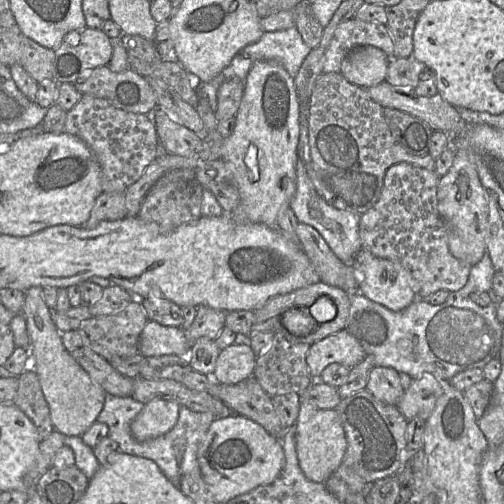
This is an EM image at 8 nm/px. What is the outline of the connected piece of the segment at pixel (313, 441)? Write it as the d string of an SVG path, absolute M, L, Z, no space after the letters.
M300 398L296 426L296 452L299 466L312 482L325 483L342 464L347 449L347 440L341 419L335 409L318 409Z

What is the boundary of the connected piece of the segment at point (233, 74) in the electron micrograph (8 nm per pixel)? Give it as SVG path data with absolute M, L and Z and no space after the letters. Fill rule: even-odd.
M296 26L281 31L264 32L261 38L252 44L241 49L231 60L230 64L223 69L210 82L199 83L197 93L200 97L206 98L210 107L215 111L217 107L217 91L219 87L228 80L240 79L244 81L254 63L259 61L274 61L279 63L292 77L295 78L304 59L310 53L309 48L303 41Z

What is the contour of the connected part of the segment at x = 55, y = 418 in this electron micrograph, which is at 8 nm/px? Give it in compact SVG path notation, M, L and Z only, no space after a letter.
M35 286L24 291L23 316L29 335L27 356L32 354L35 358L35 372L55 430L66 436L81 436L97 420L103 409L106 392L91 380L64 347L61 332L56 328L51 310L44 302L42 288Z

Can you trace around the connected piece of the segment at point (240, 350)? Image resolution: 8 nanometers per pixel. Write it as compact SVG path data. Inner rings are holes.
M238 339L234 344L220 350L213 380L220 384L235 385L252 377L256 358L247 340Z

